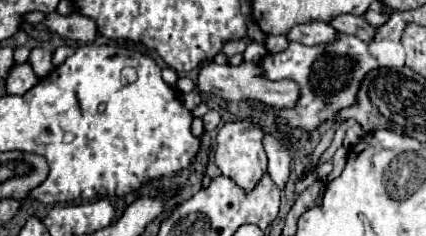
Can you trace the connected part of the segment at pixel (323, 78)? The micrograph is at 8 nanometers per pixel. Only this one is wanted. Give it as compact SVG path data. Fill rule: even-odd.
M341 35L339 41L335 41L331 45L307 47L301 43L291 43L289 49L285 49L281 53L269 53L261 61L261 67L269 79L275 79L275 81L293 79L301 87L301 99L299 99L297 107L293 107L291 111L273 107L279 121L291 123L291 127L303 127L307 131L315 131L319 123L335 117L339 109L355 103L361 79L365 77L367 71L379 67L379 63L369 53L367 45L359 37Z

